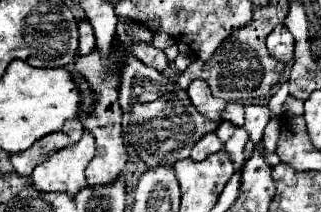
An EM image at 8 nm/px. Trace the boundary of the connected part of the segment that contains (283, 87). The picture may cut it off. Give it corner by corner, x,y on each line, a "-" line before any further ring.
281,83
279,85
279,91
275,95
269,97
269,109
271,109
271,117
281,117
283,115
283,103
285,99
289,97
289,91
287,91
287,83

